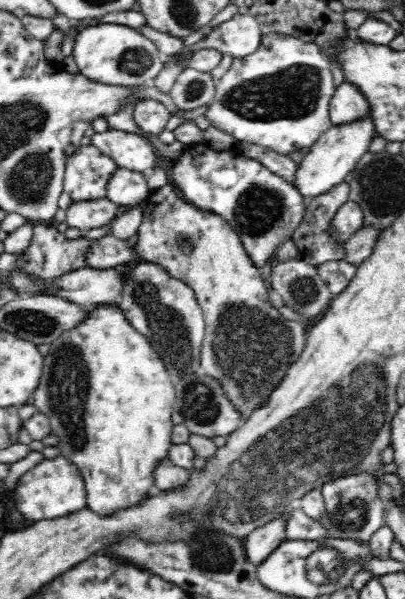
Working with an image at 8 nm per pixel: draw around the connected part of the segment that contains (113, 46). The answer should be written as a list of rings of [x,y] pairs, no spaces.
[[[102,23],[85,26],[76,33],[73,59],[89,80],[117,86],[142,86],[152,83],[163,69],[165,55],[141,32],[126,25]]]

